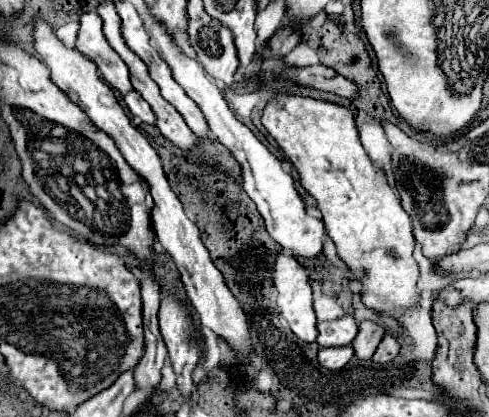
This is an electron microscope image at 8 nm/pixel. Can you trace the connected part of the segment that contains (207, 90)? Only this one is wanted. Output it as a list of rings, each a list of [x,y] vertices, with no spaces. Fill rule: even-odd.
[[[153,19],[151,27],[149,27],[149,33],[151,33],[151,39],[155,41],[161,57],[165,59],[165,63],[169,63],[177,83],[201,107],[201,111],[203,111],[203,115],[205,115],[213,135],[241,163],[241,167],[243,167],[243,189],[255,201],[257,211],[265,219],[265,227],[267,227],[269,235],[285,251],[291,251],[295,257],[317,257],[323,251],[323,223],[319,219],[313,219],[313,217],[309,217],[305,213],[303,201],[301,201],[299,193],[293,187],[291,175],[283,169],[283,163],[251,133],[251,129],[247,125],[243,125],[233,115],[233,111],[229,109],[227,101],[223,99],[221,89],[205,75],[203,67],[195,59],[191,59],[189,55],[185,55],[179,49],[179,45],[175,43],[173,35],[167,31],[167,27],[163,27],[163,23]]]

